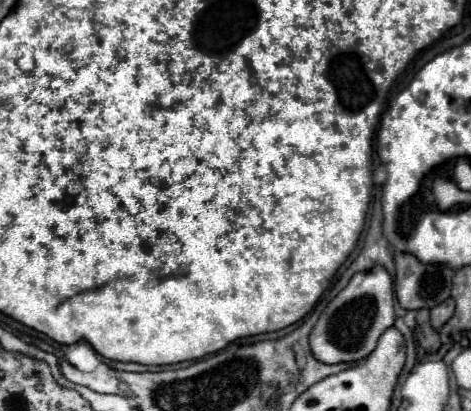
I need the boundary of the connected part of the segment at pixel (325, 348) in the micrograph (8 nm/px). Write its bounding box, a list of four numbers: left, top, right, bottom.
[311,265,395,363]

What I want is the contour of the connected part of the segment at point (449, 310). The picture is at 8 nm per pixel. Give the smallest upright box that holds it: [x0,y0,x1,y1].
[431,297,455,329]

